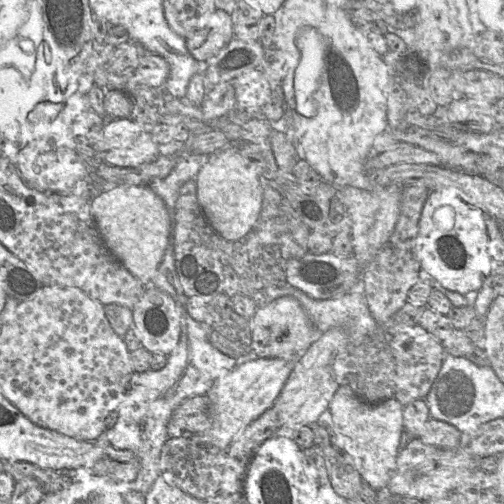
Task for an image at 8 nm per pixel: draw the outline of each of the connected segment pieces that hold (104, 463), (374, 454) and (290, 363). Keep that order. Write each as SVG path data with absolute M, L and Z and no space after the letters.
M101 436L93 442L101 449L101 458L91 468L97 476L108 477L117 483L135 480L140 462L132 451L116 449Z
M346 384L338 388L329 406L332 427L342 441L342 447L352 456L363 481L376 491L387 487L395 471L404 431L403 407L395 397L378 404L368 404Z
M256 357L238 364L219 378L206 394L212 406L212 426L202 434L192 435L215 449L227 450L246 426L274 405L293 370L295 360Z

